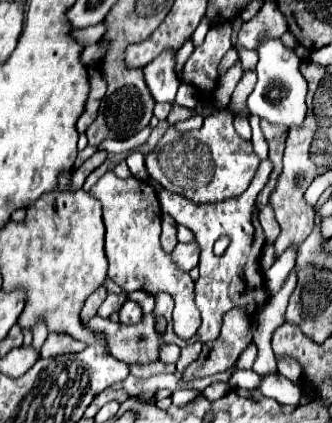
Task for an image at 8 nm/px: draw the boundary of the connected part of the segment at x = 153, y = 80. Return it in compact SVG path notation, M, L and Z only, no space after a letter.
M164 51L144 67L146 85L152 97L160 103L174 103L176 89L180 85L176 75L176 51Z

